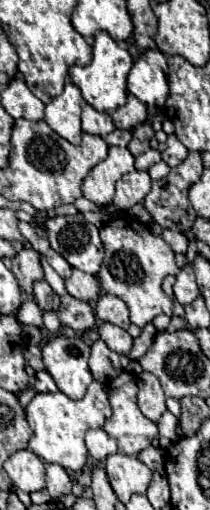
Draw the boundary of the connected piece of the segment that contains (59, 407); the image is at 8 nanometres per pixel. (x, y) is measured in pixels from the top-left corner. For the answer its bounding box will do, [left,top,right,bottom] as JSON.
[24,381,112,471]

